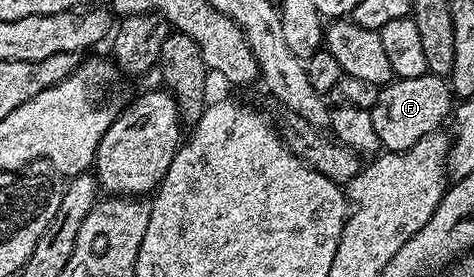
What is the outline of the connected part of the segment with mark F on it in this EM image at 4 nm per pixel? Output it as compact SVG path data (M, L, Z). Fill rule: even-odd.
M429 73L420 77L408 77L407 79L395 78L379 90L376 97L376 105L370 108L370 116L372 117L372 126L375 127L376 133L380 137L382 147L386 151L407 151L412 149L412 145L416 145L416 141L420 141L420 137L424 137L428 133L439 130L443 126L442 122L447 122L448 116L452 111L452 88L443 76L431 75Z

